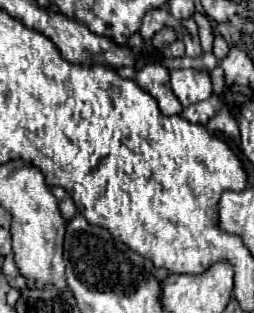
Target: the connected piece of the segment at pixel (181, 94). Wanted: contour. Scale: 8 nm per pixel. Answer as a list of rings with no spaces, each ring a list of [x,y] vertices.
[[[176,69],[170,71],[170,83],[174,95],[180,99],[184,107],[204,101],[212,95],[210,73],[206,69],[192,71],[192,69]]]

